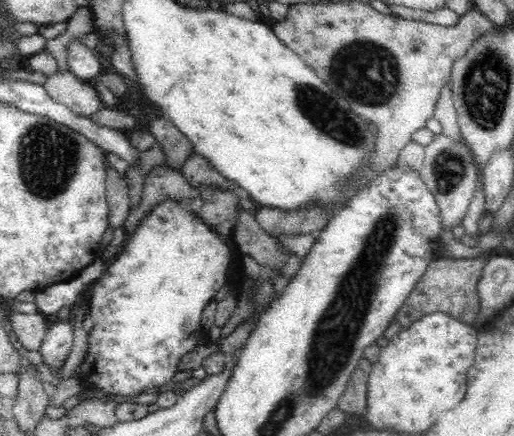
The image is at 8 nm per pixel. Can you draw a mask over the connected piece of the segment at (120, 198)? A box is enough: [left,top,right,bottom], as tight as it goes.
[105,166,132,229]

